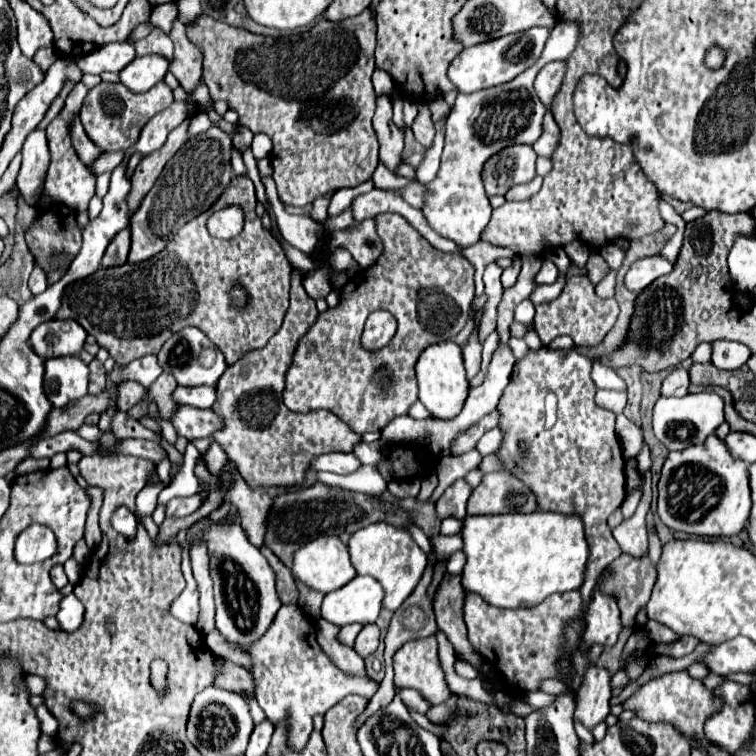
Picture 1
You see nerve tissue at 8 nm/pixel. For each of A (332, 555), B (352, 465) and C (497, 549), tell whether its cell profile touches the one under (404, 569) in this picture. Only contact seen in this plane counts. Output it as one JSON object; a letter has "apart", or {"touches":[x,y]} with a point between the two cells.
{"A":{"touches":[350,560]},"B":"apart","C":"apart"}

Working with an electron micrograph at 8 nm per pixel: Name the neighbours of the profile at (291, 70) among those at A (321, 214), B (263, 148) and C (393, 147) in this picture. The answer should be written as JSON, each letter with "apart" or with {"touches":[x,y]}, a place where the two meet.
{"A":{"touches":[322,195]},"B":{"touches":[270,140]},"C":{"touches":[373,128]}}

